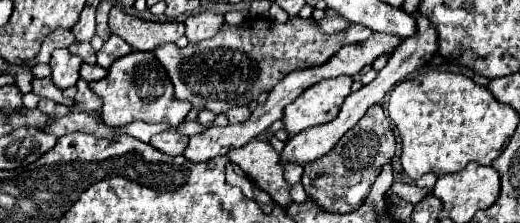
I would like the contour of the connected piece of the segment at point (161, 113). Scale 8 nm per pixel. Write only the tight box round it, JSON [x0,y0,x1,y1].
[89,52,191,128]

